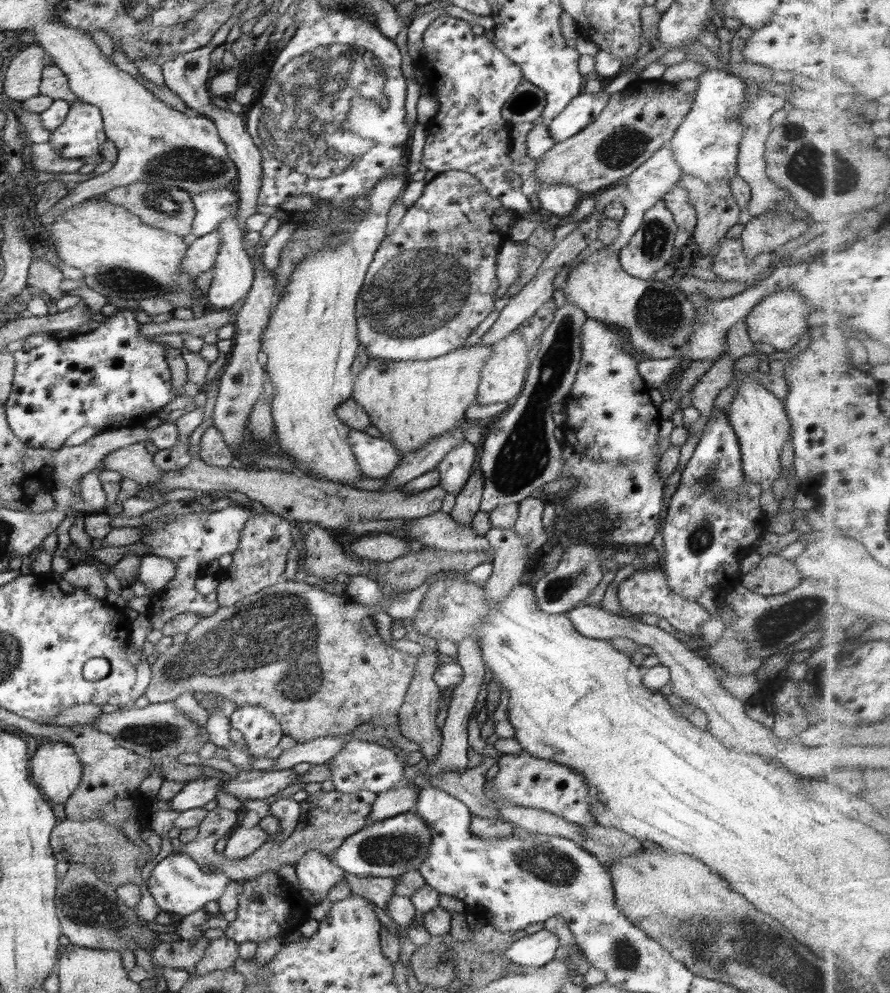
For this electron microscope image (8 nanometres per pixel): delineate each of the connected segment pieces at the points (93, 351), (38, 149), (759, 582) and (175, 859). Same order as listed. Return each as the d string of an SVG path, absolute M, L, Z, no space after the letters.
M108 308L104 320L94 330L71 338L39 332L28 336L26 344L13 352L13 385L4 405L9 428L20 441L34 448L58 450L70 435L85 426L104 431L143 427L157 421L162 408L176 398L172 394L171 370L166 362L165 344L141 333L134 313L130 309Z
M49 143L32 144L31 162L37 172L48 172L53 174L78 173L84 165L82 160L68 160L58 154L52 153Z
M769 552L754 570L741 574L740 584L760 596L783 595L803 579L792 560Z
M174 851L154 866L147 886L160 910L186 916L200 910L206 902L218 901L230 881L223 872L213 868L205 869L187 854Z

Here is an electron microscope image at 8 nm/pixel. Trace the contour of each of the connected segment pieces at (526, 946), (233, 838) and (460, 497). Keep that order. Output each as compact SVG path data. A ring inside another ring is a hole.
M544 928L536 933L524 935L503 953L513 963L534 970L554 960L554 952L558 950L559 945L559 936Z
M258 824L251 828L234 827L226 837L223 855L230 860L242 860L258 850L267 840L268 832Z
M476 467L464 488L456 495L455 505L449 513L462 526L470 525L474 515L481 510L480 505L484 486L481 474L482 471Z

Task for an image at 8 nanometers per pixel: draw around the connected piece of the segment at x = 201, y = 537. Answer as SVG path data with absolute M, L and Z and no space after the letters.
M233 503L227 508L214 510L212 513L161 515L150 524L138 527L154 529L148 535L144 535L140 541L135 542L147 546L144 555L163 556L175 562L177 566L176 576L160 592L150 597L153 629L161 630L170 620L186 612L200 614L203 617L216 613L220 607L218 601L206 601L205 596L196 590L196 579L203 575L205 567L211 560L224 554L233 554L238 548L242 529L250 518L252 518L252 511L249 511L249 508Z

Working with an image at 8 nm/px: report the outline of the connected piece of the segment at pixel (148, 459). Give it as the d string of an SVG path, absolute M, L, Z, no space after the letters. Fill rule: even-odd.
M143 443L113 450L103 458L100 465L104 465L106 470L120 472L123 478L134 480L139 488L155 484L164 473Z

